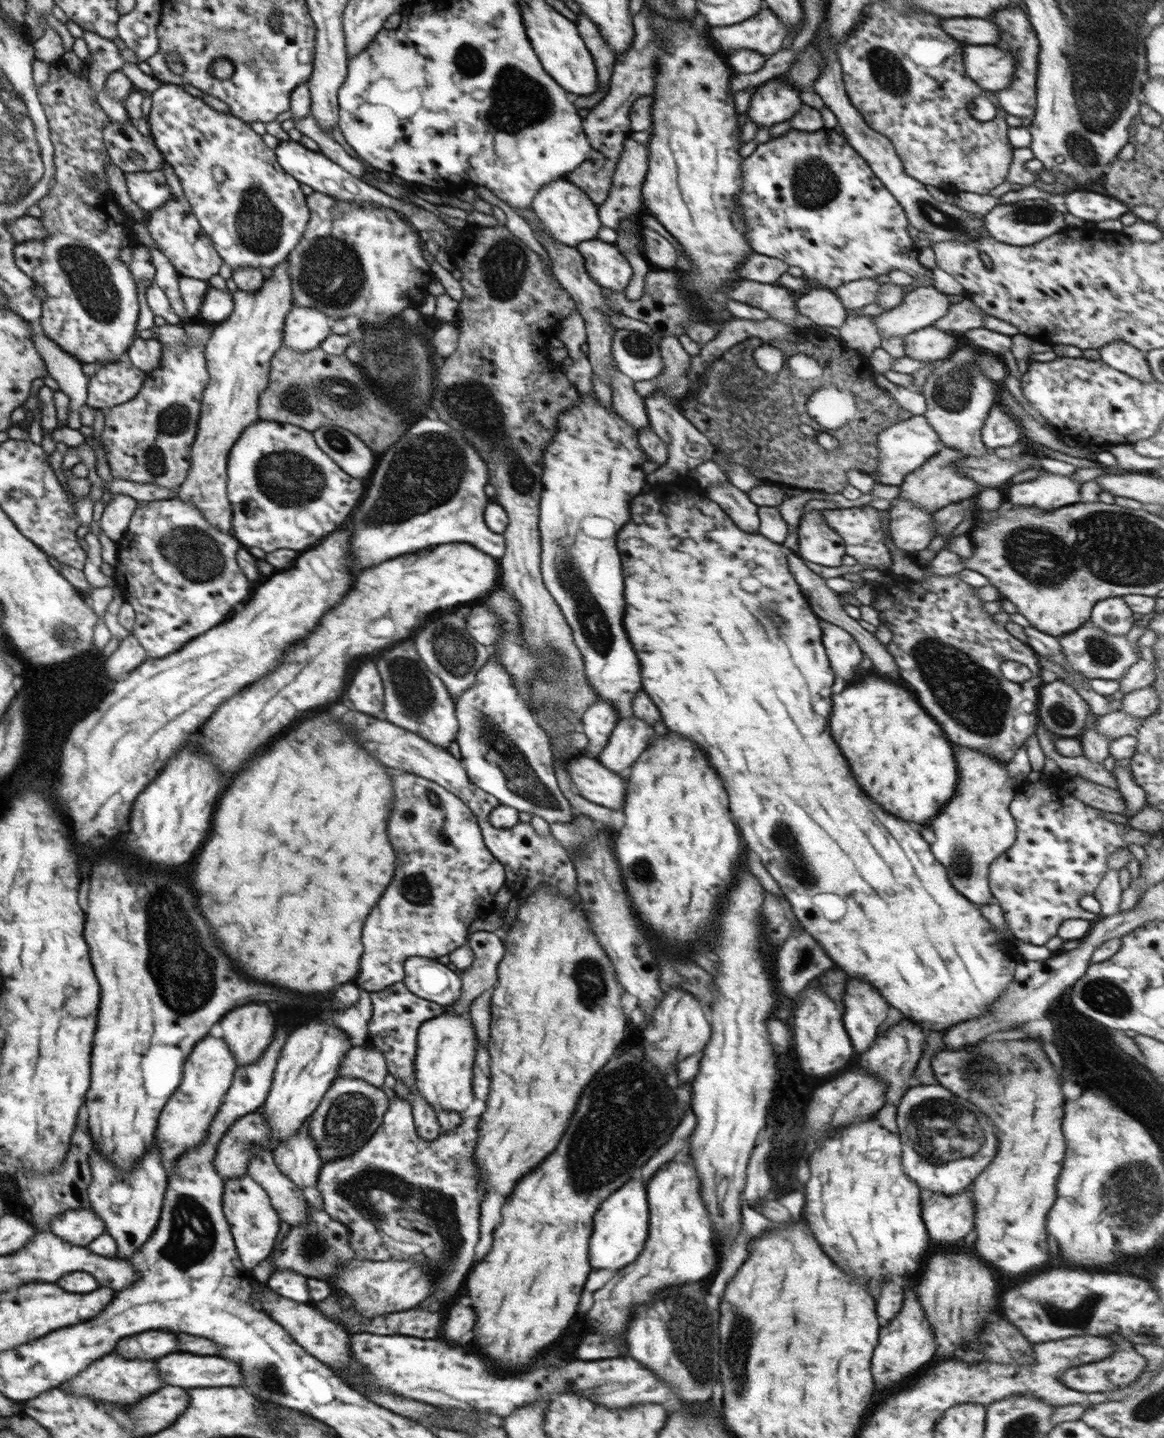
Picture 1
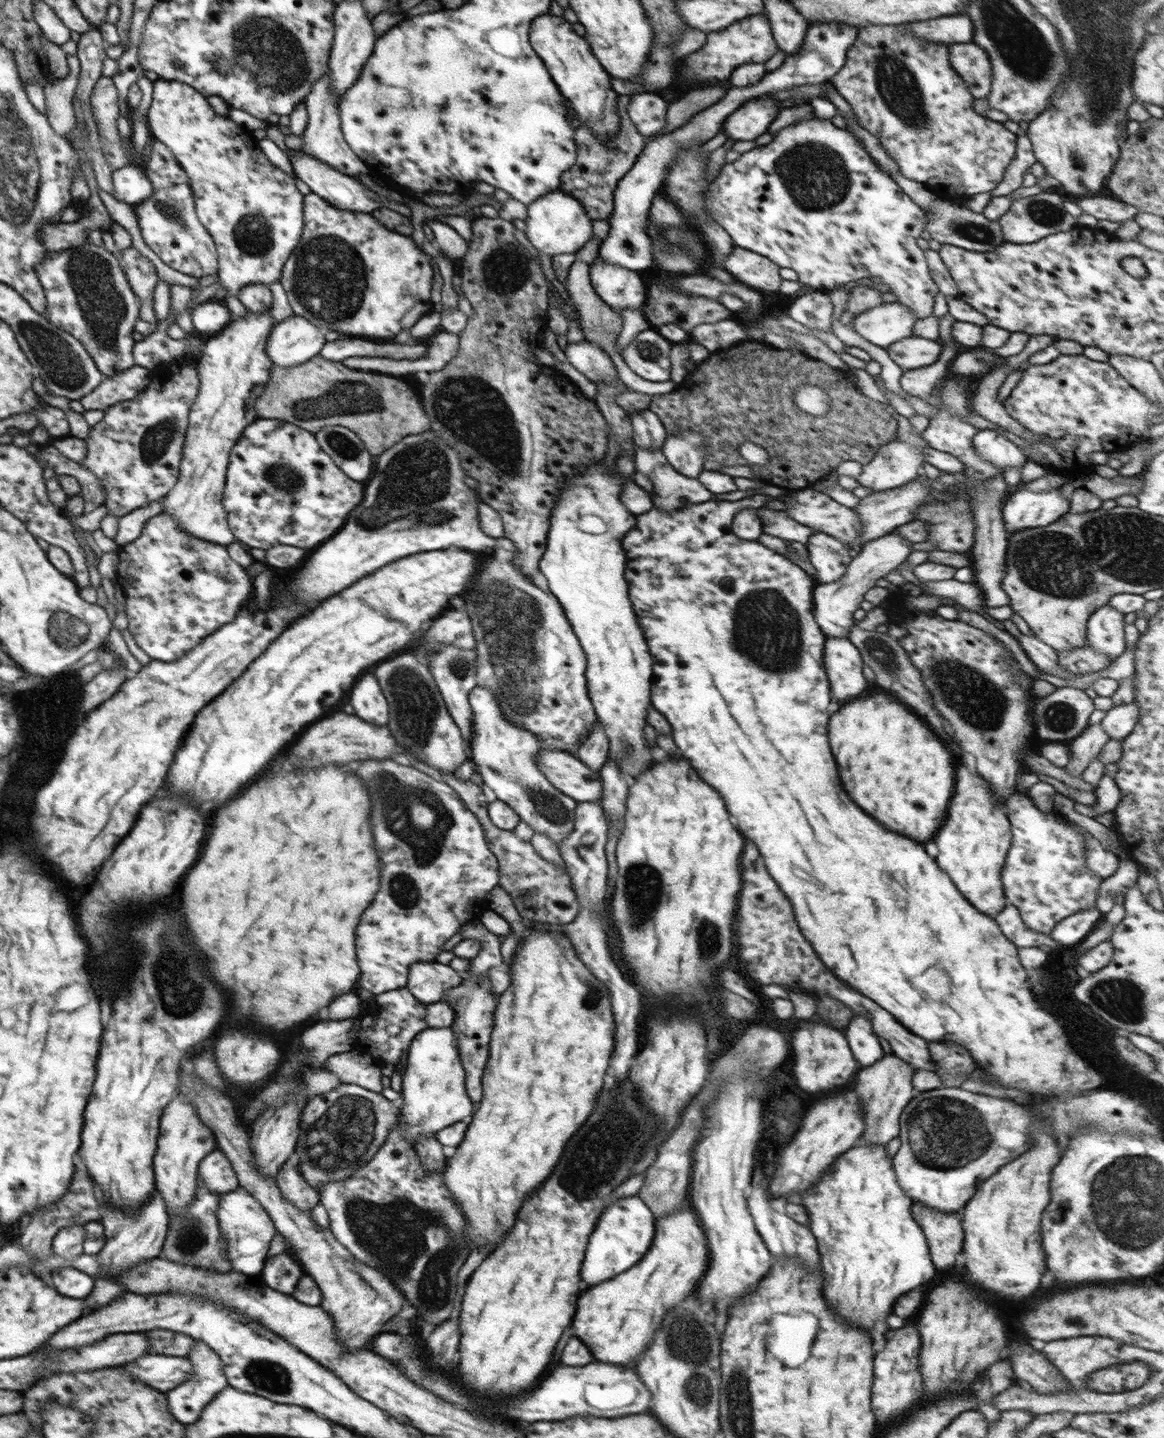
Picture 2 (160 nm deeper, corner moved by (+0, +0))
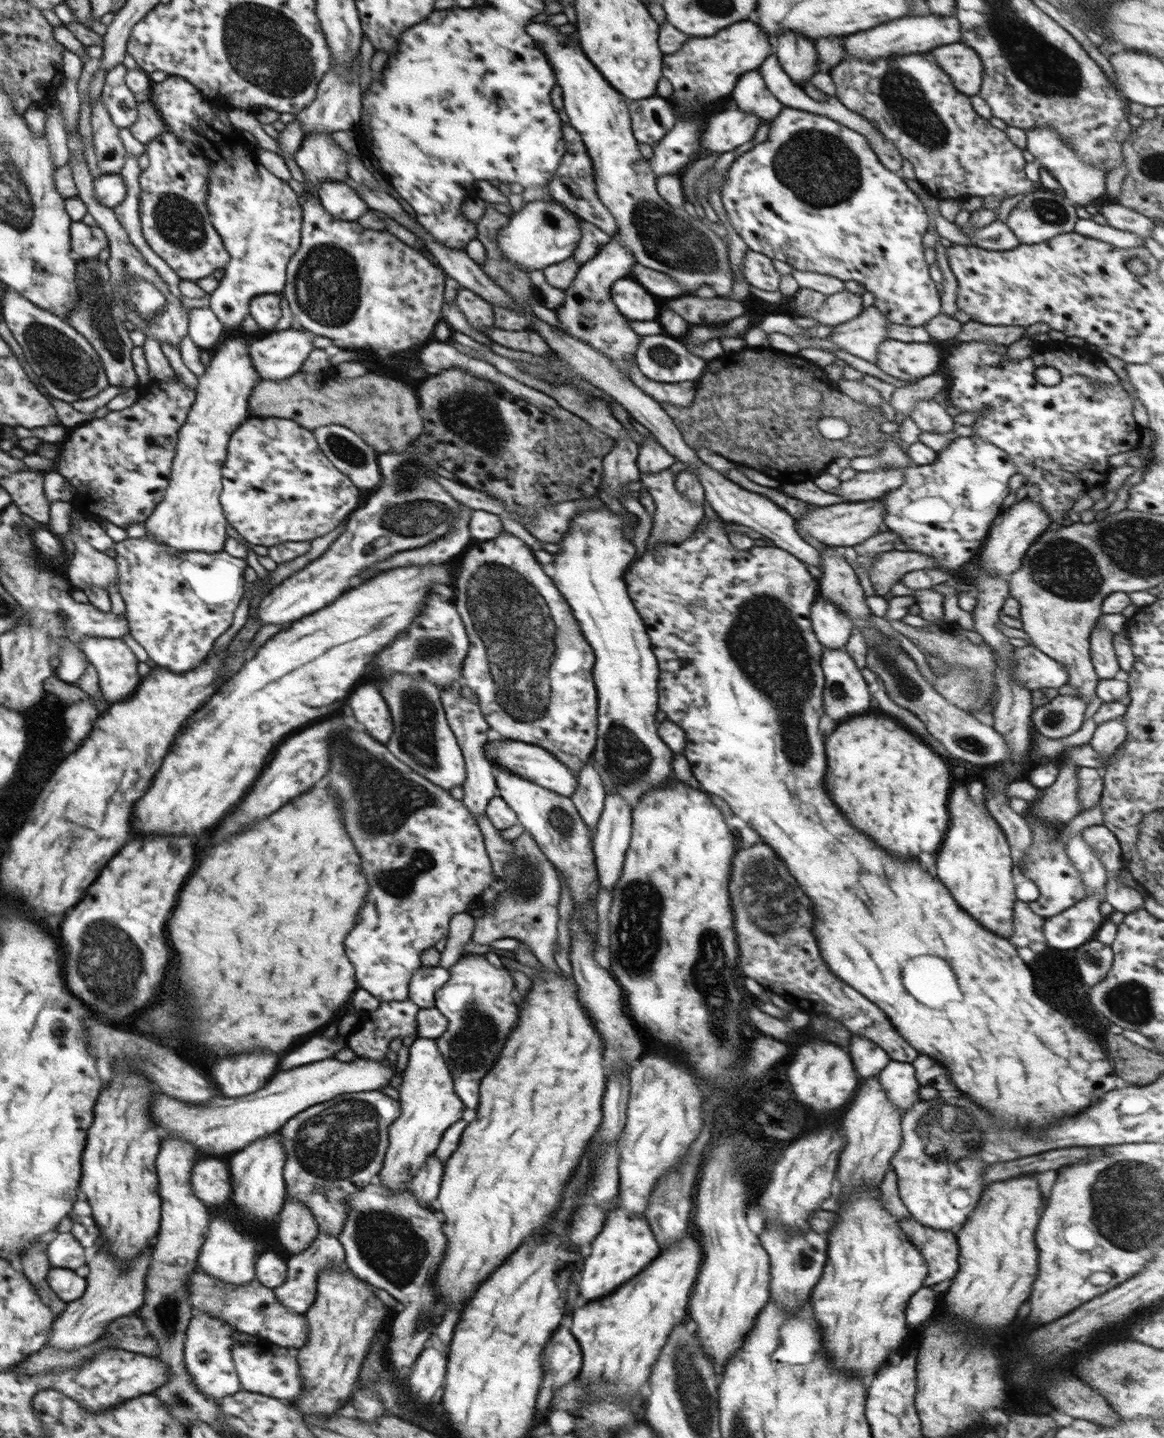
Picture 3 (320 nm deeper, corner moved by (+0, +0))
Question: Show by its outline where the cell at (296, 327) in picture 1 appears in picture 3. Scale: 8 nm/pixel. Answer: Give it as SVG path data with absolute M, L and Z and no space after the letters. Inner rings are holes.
M296 328L263 332L249 344L253 367L262 379L287 379L301 370L308 353L315 349L314 338L309 331Z

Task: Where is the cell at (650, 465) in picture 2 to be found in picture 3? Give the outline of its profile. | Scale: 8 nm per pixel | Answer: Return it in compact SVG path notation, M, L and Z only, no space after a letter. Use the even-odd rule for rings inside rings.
M670 468L657 472L641 472L641 480L643 486L652 495L655 502L655 513L653 514L653 526L650 537L646 541L647 546L657 546L657 544L676 544L685 538L690 537L696 527L700 524L704 516L702 504L698 504L695 500L688 500L683 494L678 492L676 487L674 473Z

